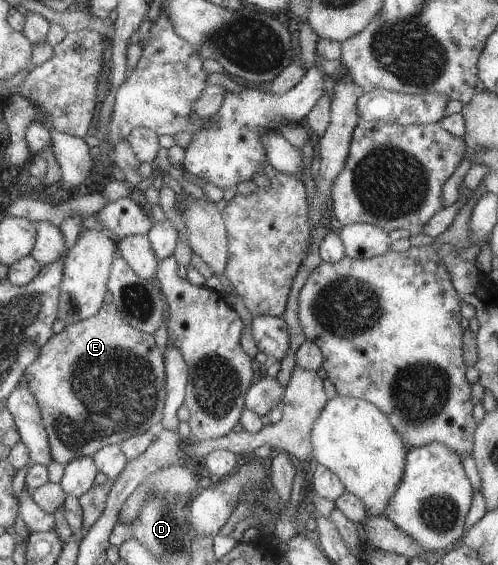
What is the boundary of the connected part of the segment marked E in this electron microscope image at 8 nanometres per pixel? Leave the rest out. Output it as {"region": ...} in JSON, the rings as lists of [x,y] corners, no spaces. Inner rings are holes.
{"region":[[[103,303],[95,316],[86,318],[75,324],[66,325],[59,333],[52,334],[49,340],[41,346],[39,356],[35,358],[23,372],[22,376],[27,383],[27,388],[31,391],[31,396],[37,402],[43,428],[45,429],[50,456],[53,461],[66,465],[70,460],[81,457],[91,457],[99,448],[105,445],[120,444],[123,440],[138,434],[143,434],[147,430],[154,430],[158,427],[162,419],[162,410],[165,406],[165,364],[162,364],[161,352],[153,336],[139,332],[125,322],[123,314],[113,306],[113,303]]]}

